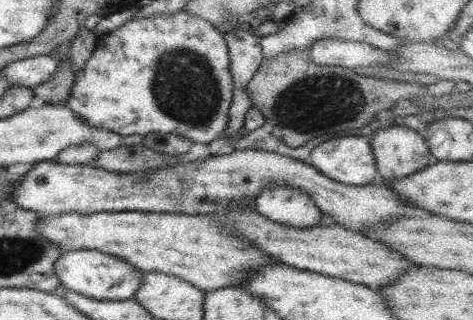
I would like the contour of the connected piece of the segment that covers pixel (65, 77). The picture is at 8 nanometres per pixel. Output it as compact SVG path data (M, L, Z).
M69 55L60 61L60 66L47 81L34 86L34 97L43 99L44 104L60 104L69 97L74 82Z

